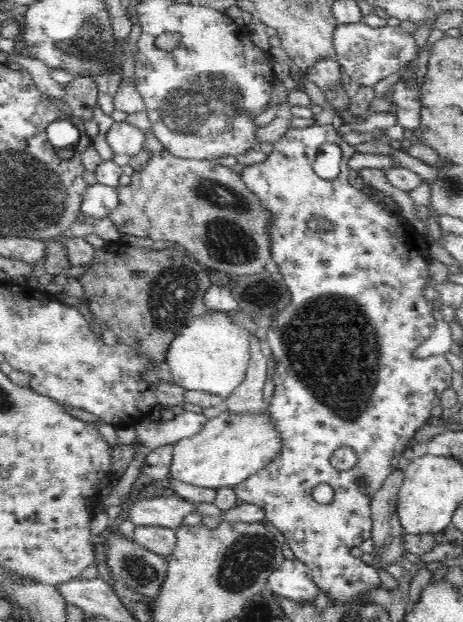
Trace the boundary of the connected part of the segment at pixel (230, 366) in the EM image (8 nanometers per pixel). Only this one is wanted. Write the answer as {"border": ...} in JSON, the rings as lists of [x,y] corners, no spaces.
{"border":[[[225,311],[202,313],[191,318],[173,338],[167,349],[166,367],[174,383],[186,390],[199,390],[222,397],[231,397],[245,379],[250,362],[249,331],[235,324],[233,314]]]}

